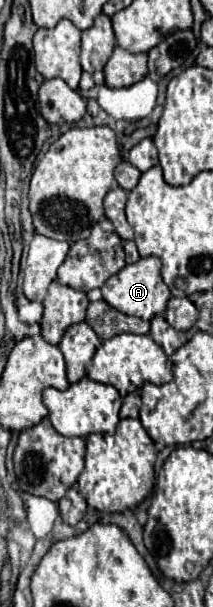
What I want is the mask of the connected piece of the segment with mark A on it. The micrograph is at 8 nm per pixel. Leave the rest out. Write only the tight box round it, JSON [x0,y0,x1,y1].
[101,256,171,320]

